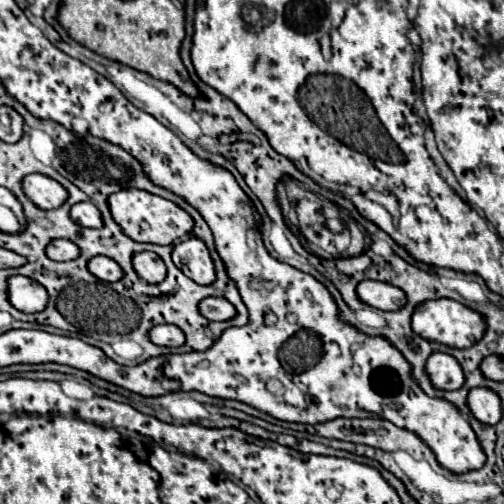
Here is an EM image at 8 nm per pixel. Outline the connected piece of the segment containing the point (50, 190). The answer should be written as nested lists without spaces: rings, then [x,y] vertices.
[[[28,174],[24,178],[24,192],[38,208],[44,210],[60,208],[68,200],[68,190],[44,174]]]

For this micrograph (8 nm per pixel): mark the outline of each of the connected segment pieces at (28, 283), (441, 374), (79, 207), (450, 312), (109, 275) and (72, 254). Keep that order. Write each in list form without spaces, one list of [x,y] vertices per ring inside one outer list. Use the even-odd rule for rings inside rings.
[[[12,276],[10,284],[10,304],[16,310],[34,314],[42,312],[48,304],[48,292],[42,284],[26,276]]]
[[[434,352],[428,358],[428,374],[432,384],[442,390],[458,390],[466,382],[464,370],[458,360],[444,352]]]
[[[78,202],[70,208],[70,216],[72,220],[76,220],[76,224],[86,226],[86,228],[102,228],[102,214],[100,210],[92,204],[92,202]]]
[[[438,298],[438,300],[428,300],[428,302],[416,306],[416,312],[412,316],[412,330],[432,342],[442,342],[452,348],[470,348],[484,336],[486,318],[480,312],[476,312],[456,300]]]
[[[94,256],[88,262],[88,270],[104,282],[118,282],[120,278],[124,278],[124,270],[120,268],[120,264],[116,264],[112,258],[106,256]]]
[[[52,240],[52,244],[46,248],[46,254],[52,260],[76,260],[80,256],[80,248],[70,240]]]

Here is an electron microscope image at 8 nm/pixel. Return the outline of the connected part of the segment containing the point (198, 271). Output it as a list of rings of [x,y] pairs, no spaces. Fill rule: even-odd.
[[[186,236],[180,240],[172,250],[174,264],[194,282],[198,284],[212,284],[216,280],[216,268],[206,244],[196,236]],[[186,258],[188,262],[180,262]]]

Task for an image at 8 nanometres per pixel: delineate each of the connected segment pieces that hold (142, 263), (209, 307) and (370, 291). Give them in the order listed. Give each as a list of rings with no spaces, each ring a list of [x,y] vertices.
[[[140,252],[132,258],[138,276],[150,284],[158,284],[166,278],[166,264],[156,252]]]
[[[204,298],[204,300],[200,302],[200,312],[202,312],[202,316],[206,316],[208,320],[216,320],[216,322],[230,320],[230,318],[236,316],[234,304],[230,304],[230,302],[224,300],[224,298]]]
[[[362,280],[358,284],[358,296],[360,300],[378,310],[400,310],[408,302],[404,290],[388,282],[374,282],[374,280]]]

